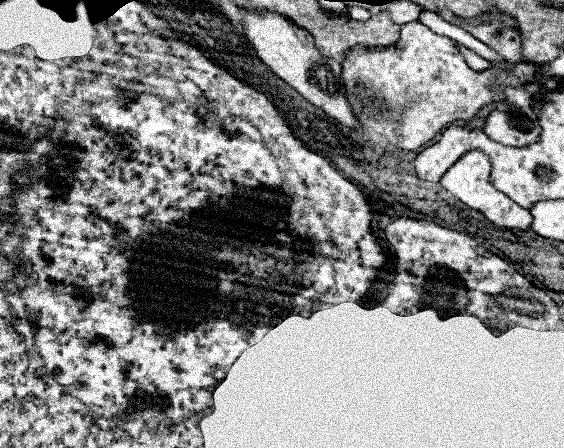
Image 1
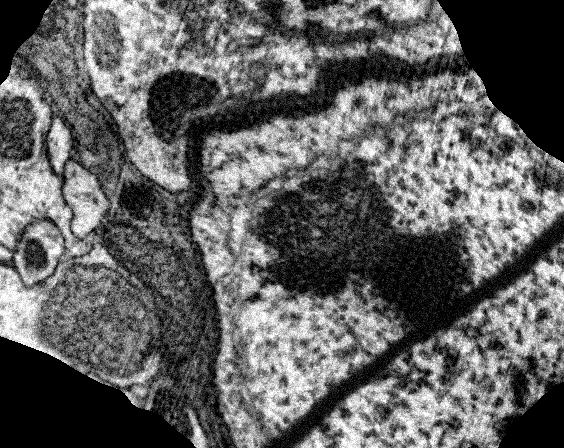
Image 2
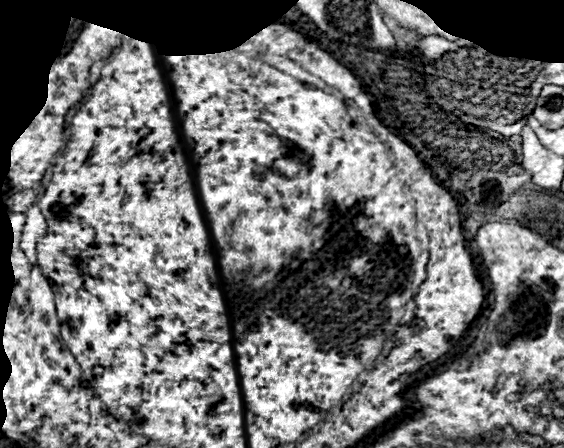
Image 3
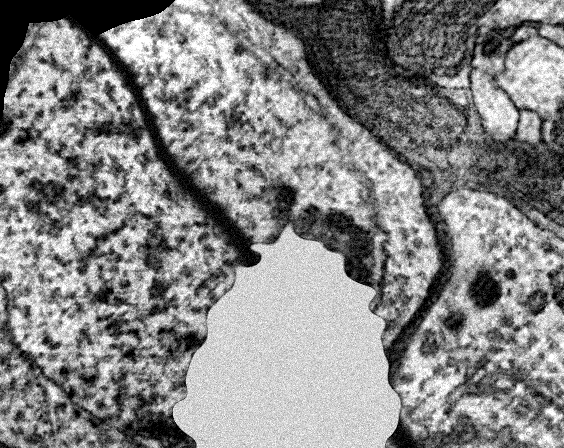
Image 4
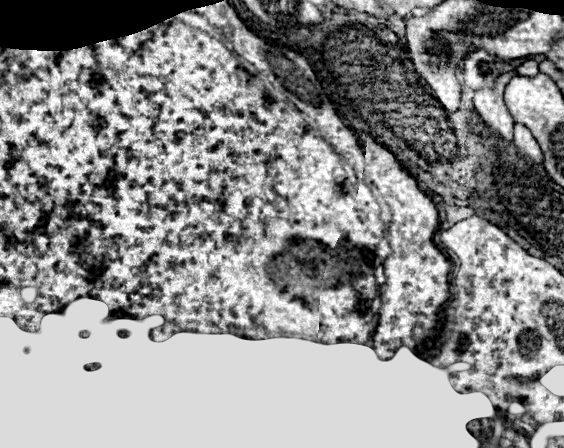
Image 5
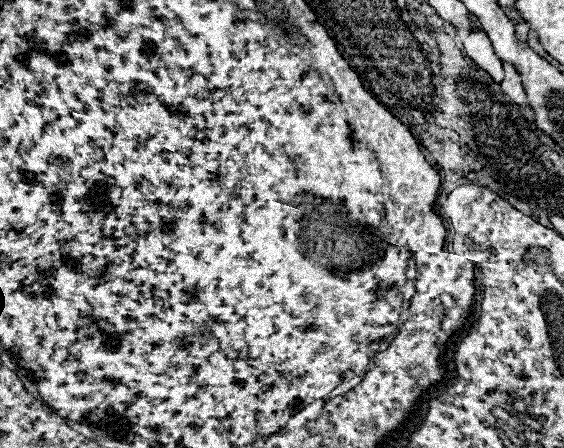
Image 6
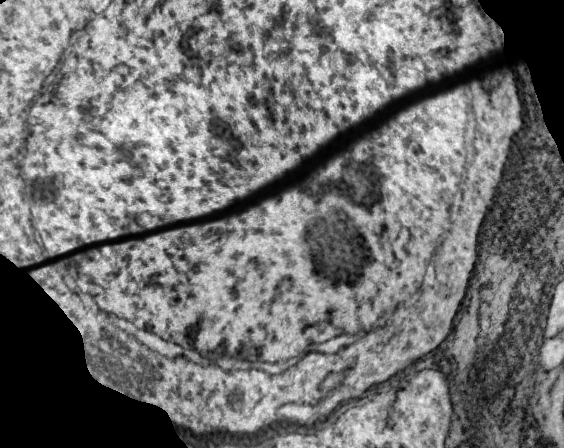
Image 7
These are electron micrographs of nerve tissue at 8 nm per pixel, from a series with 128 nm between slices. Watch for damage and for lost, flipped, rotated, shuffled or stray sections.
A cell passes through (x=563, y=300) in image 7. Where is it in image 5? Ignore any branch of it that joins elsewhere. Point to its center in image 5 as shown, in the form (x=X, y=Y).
(x=489, y=103)

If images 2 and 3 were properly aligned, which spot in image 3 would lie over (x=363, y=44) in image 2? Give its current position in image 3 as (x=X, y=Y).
(x=373, y=441)

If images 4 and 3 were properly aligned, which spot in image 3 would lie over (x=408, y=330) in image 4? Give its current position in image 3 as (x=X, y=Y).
(x=453, y=360)

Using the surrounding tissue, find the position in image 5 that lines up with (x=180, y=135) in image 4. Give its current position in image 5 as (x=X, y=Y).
(x=183, y=163)

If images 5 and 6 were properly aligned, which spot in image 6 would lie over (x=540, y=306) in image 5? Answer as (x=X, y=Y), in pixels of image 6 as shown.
(x=531, y=261)

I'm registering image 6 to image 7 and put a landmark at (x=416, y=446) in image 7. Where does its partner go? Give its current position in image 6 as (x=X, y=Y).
(x=512, y=231)

